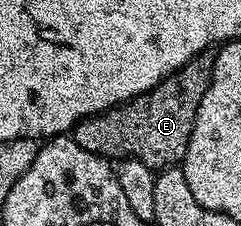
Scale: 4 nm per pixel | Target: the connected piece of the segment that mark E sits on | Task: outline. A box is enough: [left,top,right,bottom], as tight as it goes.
[73,53,214,172]

